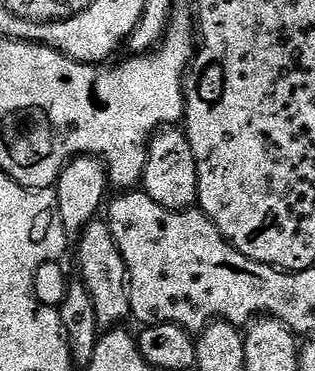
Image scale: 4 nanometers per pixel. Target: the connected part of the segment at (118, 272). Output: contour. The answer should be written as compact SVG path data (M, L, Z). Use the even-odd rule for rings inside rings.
M96 218L83 227L83 233L77 237L79 244L78 279L89 290L93 298L93 310L97 310L97 322L100 329L110 330L126 325L132 319L131 290L127 286L127 267L121 258L121 250L113 238L113 230L106 219Z

